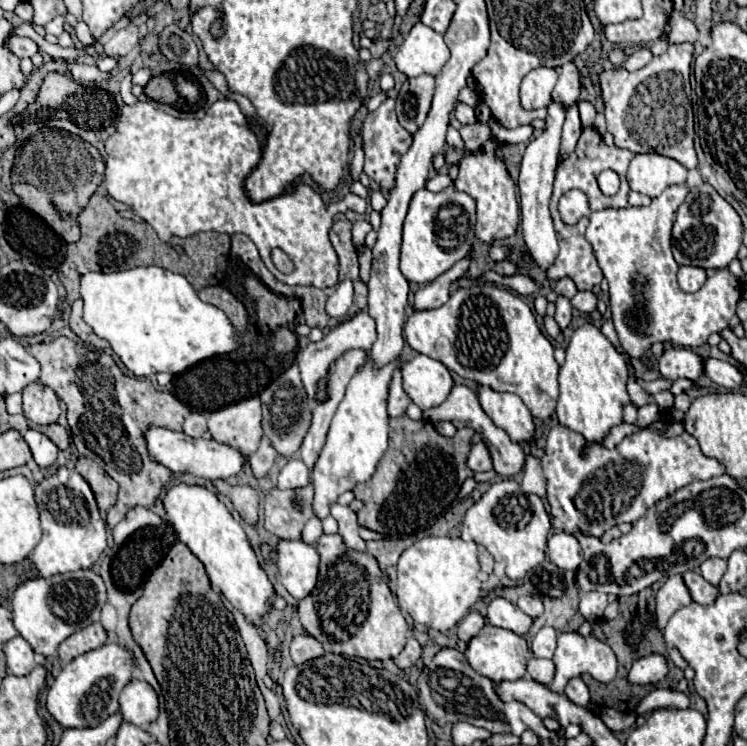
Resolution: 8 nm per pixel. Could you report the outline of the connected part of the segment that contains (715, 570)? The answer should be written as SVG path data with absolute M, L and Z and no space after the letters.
M709 558L701 564L701 574L711 584L717 584L725 570L727 570L727 560L723 560L723 558Z

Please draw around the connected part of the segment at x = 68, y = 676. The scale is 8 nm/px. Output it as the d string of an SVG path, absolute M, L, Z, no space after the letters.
M105 644L97 650L77 656L71 662L61 662L62 670L47 690L47 710L61 728L93 728L119 710L119 694L131 680L131 664L121 664L123 656L127 656L131 664L135 664L131 652L119 644Z

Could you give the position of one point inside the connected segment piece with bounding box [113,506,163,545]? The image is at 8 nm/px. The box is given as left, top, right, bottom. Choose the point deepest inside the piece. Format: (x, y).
(138, 517)

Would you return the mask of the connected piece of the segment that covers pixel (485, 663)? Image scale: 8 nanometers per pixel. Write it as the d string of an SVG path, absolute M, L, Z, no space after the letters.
M487 624L479 630L477 636L473 636L469 640L465 656L467 656L467 662L471 664L471 668L475 668L475 672L479 672L481 676L487 676L493 682L501 682L501 680L519 680L519 678L523 678L527 658L531 656L531 652L529 652L529 646L527 646L523 636L519 636L511 630L503 630L503 628Z

